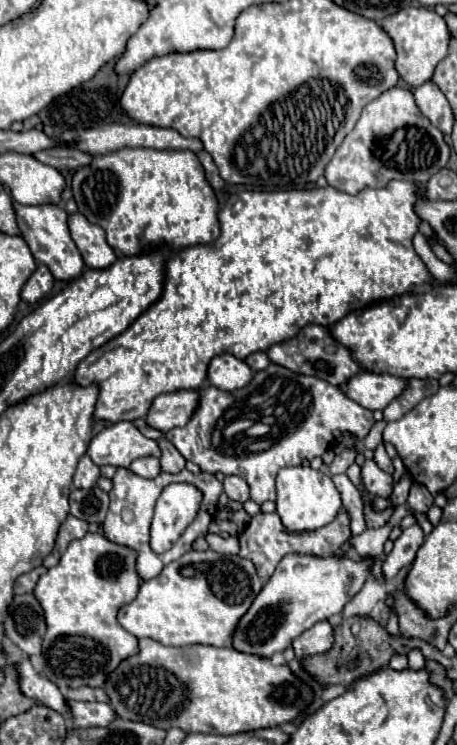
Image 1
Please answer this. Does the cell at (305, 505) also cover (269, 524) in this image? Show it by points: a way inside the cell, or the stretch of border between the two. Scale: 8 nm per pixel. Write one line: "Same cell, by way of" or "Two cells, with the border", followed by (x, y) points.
Two cells, with the border (277, 512), (288, 531), (310, 532), (334, 521), (343, 508)

